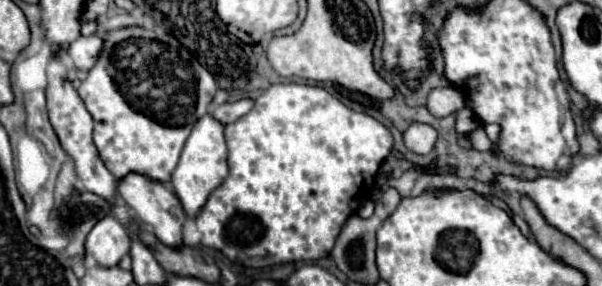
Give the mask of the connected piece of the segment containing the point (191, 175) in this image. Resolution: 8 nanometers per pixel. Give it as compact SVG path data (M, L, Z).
M211 115L201 117L195 123L189 139L183 145L179 165L171 173L171 183L173 183L175 195L179 197L179 201L183 205L183 211L189 219L195 219L201 213L201 209L205 207L211 191L217 189L225 181L225 177L229 173L227 154L227 145L225 145L225 139L223 139L223 125L219 121L215 121Z

